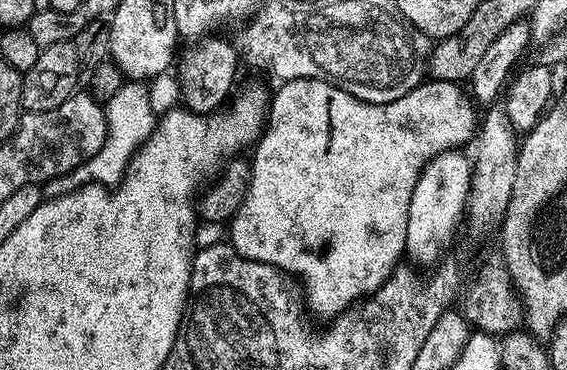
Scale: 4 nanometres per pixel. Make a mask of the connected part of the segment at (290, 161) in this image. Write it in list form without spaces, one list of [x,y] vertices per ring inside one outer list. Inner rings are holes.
[[[297,78],[296,80],[284,80],[280,87],[273,92],[269,100],[267,123],[263,135],[254,145],[251,162],[251,181],[249,190],[245,194],[245,202],[237,210],[237,214],[229,221],[229,242],[245,258],[265,262],[269,266],[279,269],[288,277],[297,279],[303,283],[303,292],[307,295],[307,304],[315,316],[331,316],[338,318],[348,311],[356,302],[376,292],[392,272],[400,267],[407,250],[407,223],[409,222],[409,202],[413,198],[413,190],[417,186],[417,178],[423,172],[423,167],[435,156],[443,152],[462,149],[472,143],[477,131],[477,112],[471,106],[473,100],[466,91],[463,92],[454,80],[428,79],[409,94],[397,98],[388,104],[370,104],[359,100],[353,94],[341,90],[336,84],[327,80],[310,80],[309,78]]]

